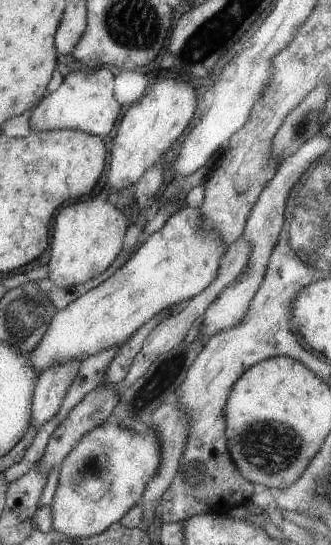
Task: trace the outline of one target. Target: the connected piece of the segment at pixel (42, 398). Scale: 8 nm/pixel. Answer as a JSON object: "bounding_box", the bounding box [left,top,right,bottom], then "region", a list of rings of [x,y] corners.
{"bounding_box":[29,360,80,429],"region":[[[71,360],[50,366],[37,375],[31,399],[29,429],[40,429],[57,414],[80,362]]]}

